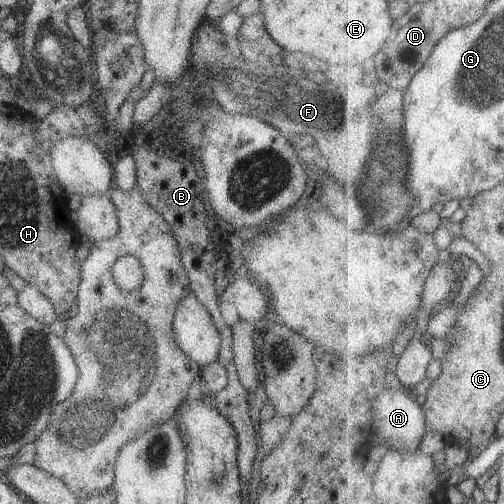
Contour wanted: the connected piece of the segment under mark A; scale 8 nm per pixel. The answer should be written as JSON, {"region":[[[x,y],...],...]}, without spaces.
{"region":[[[407,389],[387,390],[379,394],[373,400],[371,414],[373,414],[374,433],[379,434],[380,438],[392,444],[388,449],[417,450],[421,446],[421,440],[427,431],[426,414],[423,412],[422,406],[417,404],[414,394]]]}

